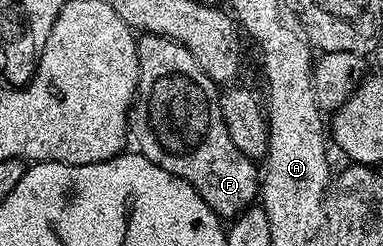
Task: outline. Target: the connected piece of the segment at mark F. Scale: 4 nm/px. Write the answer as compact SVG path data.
M140 34L136 39L136 47L138 48L138 60L140 61L140 75L138 76L138 88L136 89L136 100L132 103L131 110L128 111L128 128L130 131L131 141L136 141L135 149L146 156L146 160L150 160L154 164L158 164L158 168L166 168L166 172L170 172L174 176L178 176L182 180L186 180L186 184L190 184L198 192L198 196L202 196L202 200L206 200L206 204L210 204L210 208L222 220L231 220L236 217L242 210L247 210L249 206L257 201L260 193L261 179L258 177L258 166L253 159L242 156L242 152L238 152L238 148L234 144L234 140L230 140L230 132L226 132L226 124L222 120L222 108L220 107L220 90L217 83L210 80L210 76L206 76L206 72L202 72L202 68L198 68L198 60L194 60L194 56L186 48L182 48L182 44L178 44L169 38L163 38L157 34Z

